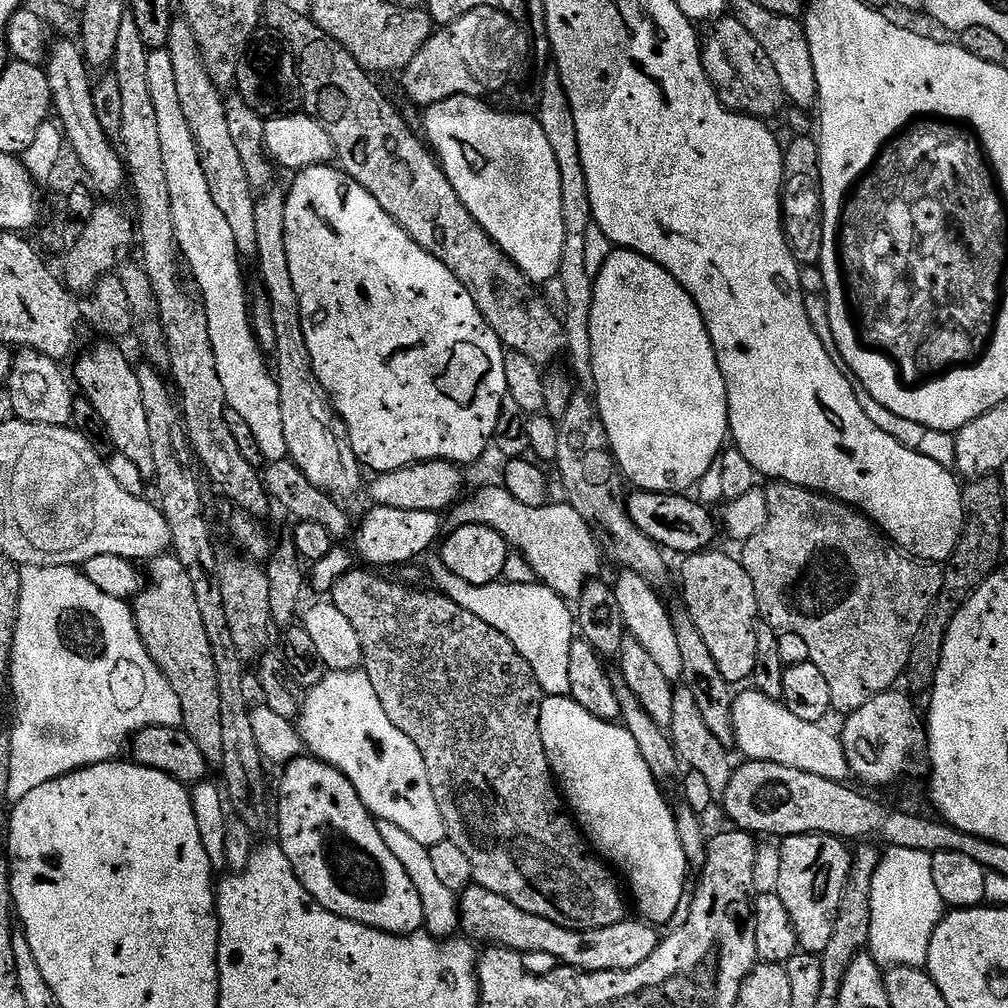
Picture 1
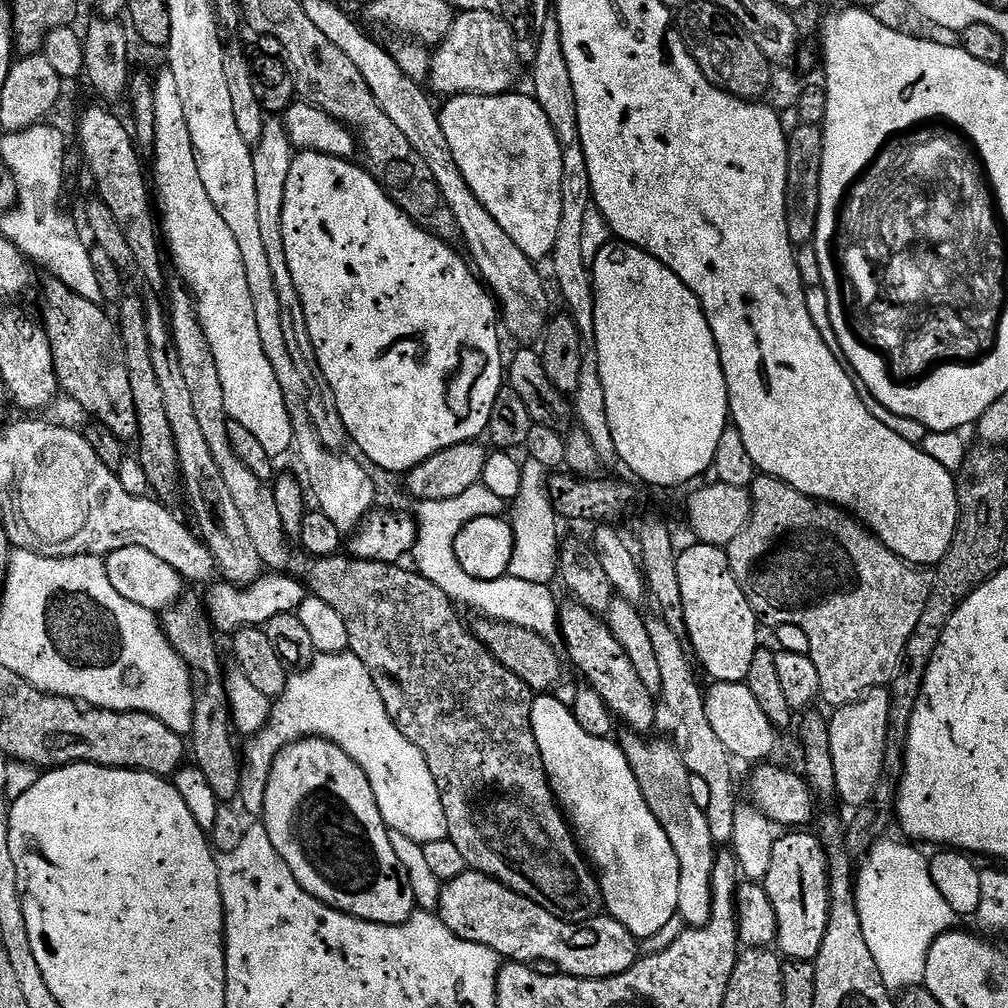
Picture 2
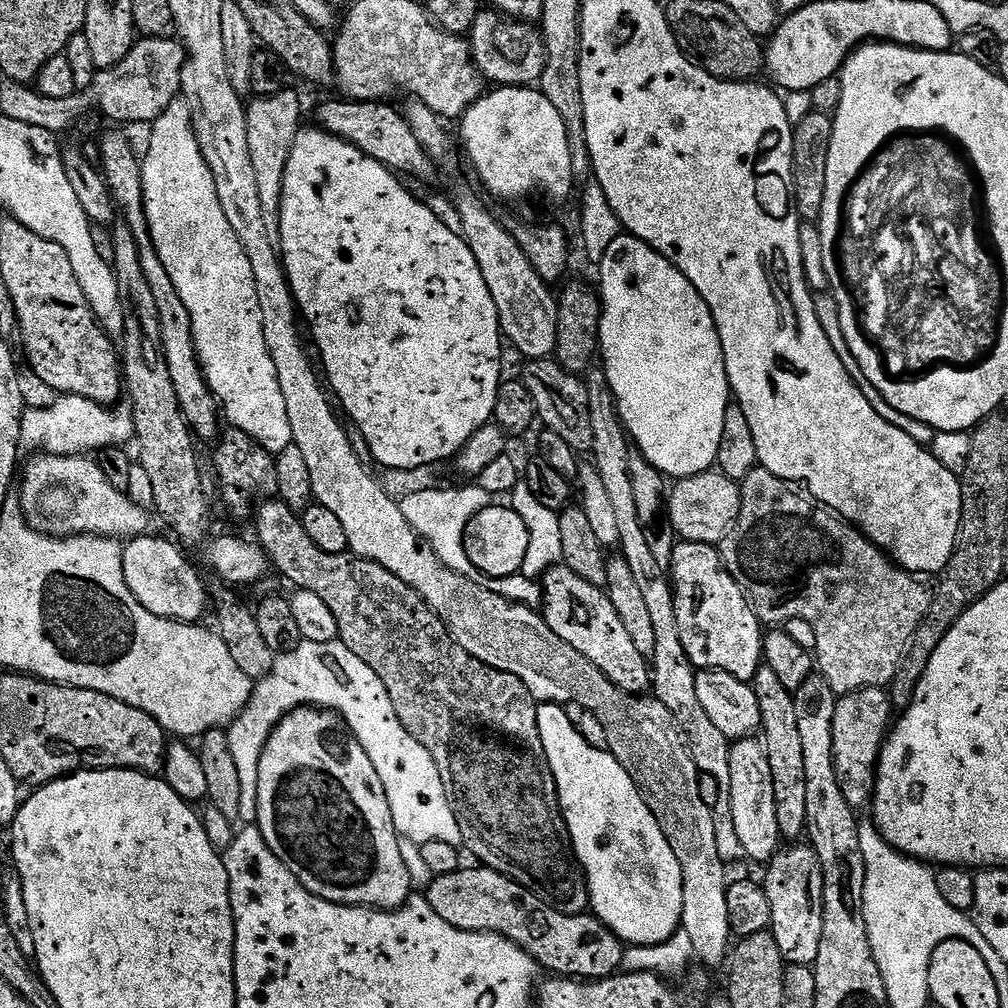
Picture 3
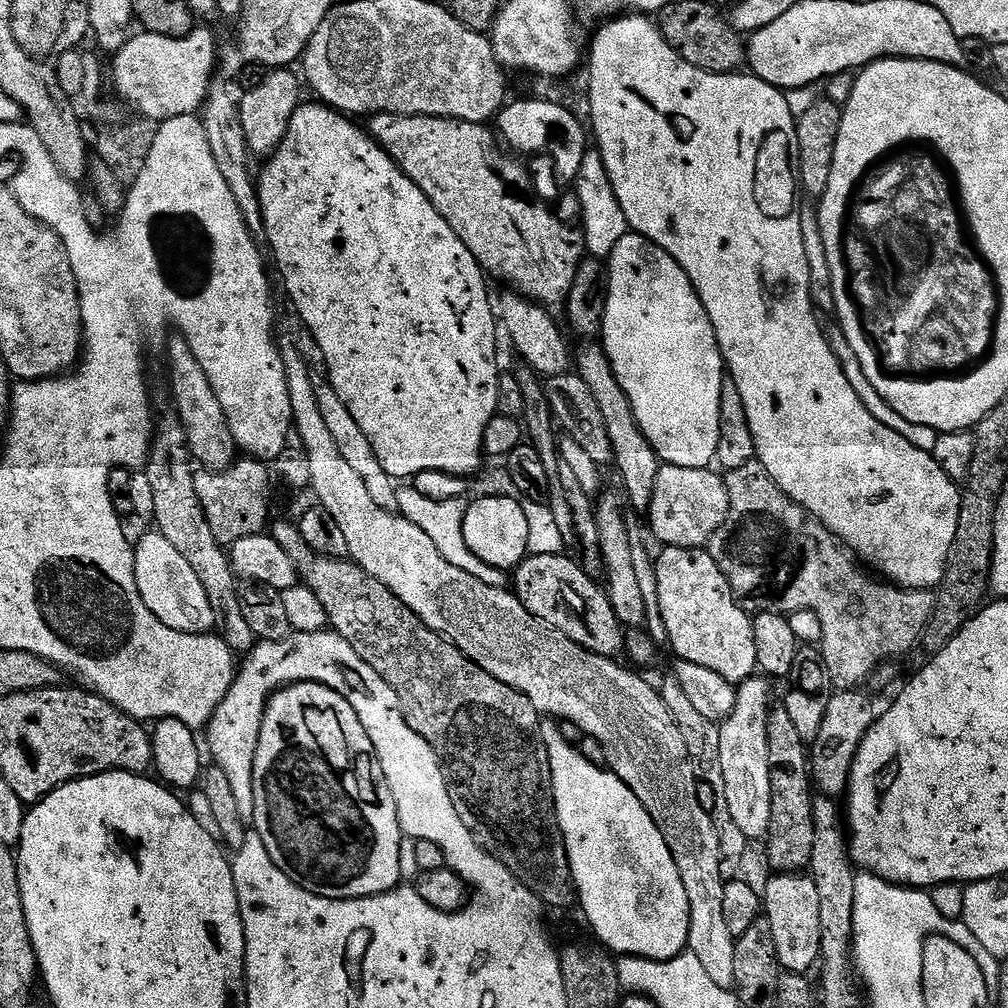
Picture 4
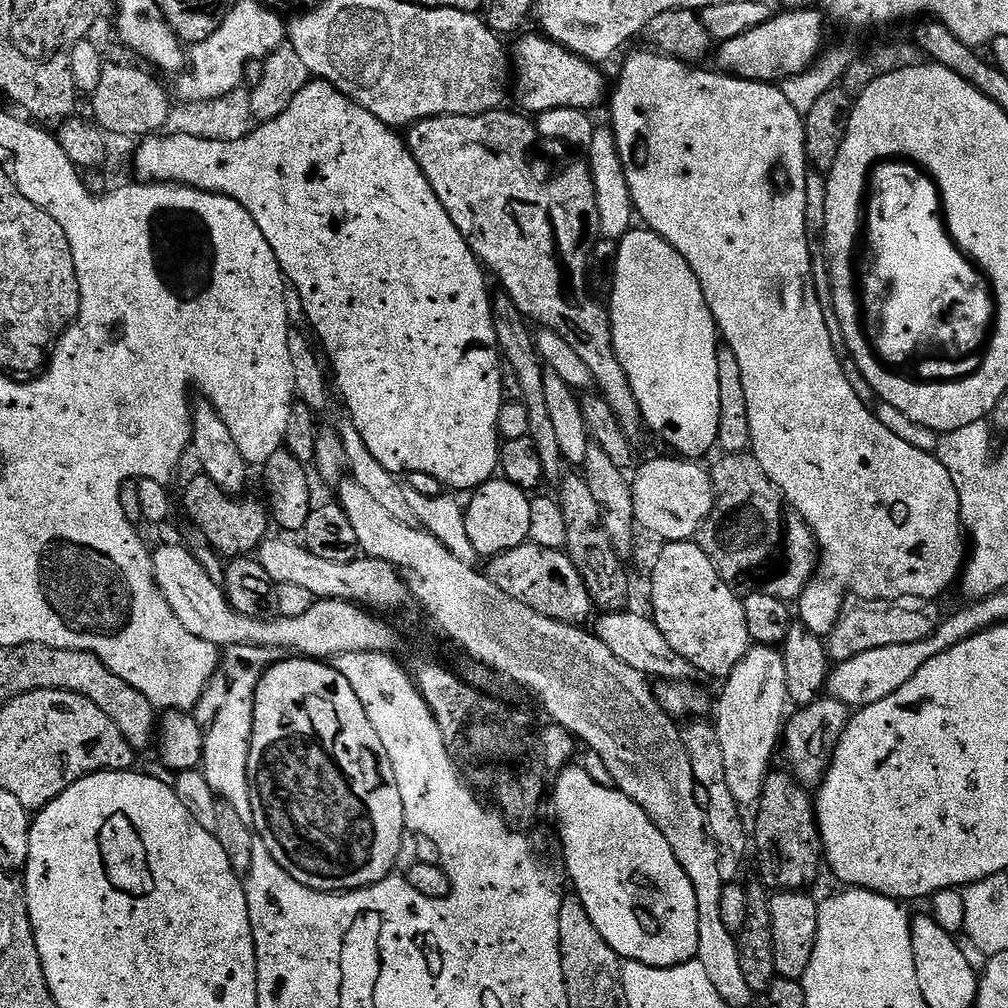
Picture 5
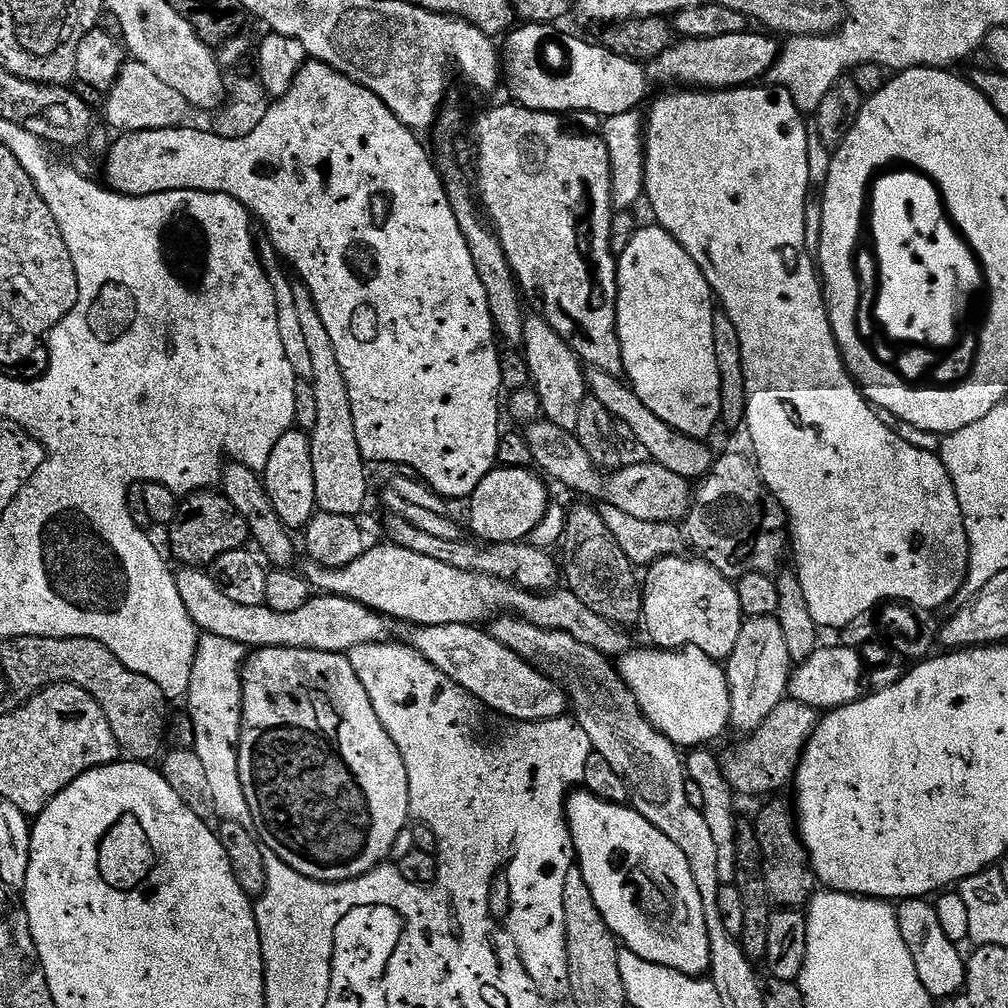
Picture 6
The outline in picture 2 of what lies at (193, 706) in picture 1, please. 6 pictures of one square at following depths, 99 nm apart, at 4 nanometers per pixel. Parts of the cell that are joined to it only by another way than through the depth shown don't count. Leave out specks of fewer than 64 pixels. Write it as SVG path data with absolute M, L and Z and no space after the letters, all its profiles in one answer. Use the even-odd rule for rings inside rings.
M185 594L181 596L180 601L176 603L173 608L168 609L167 612L163 613L162 623L164 625L164 633L166 638L174 646L174 650L180 657L185 660L188 664L188 670L192 673L192 682L196 689L196 701L194 702L194 722L192 723L192 730L190 733L190 752L196 755L196 760L194 760L195 767L202 770L202 774L206 774L206 779L210 781L210 786L214 790L214 794L217 796L221 802L232 802L237 799L240 795L240 776L242 773L242 758L238 753L238 748L236 752L236 744L232 741L232 736L234 737L234 728L232 723L232 713L228 707L228 690L226 687L226 672L225 669L220 669L220 652L216 649L216 639L218 639L217 633L214 631L211 622L208 620L208 616L204 610L204 606L199 595L191 596L191 594Z

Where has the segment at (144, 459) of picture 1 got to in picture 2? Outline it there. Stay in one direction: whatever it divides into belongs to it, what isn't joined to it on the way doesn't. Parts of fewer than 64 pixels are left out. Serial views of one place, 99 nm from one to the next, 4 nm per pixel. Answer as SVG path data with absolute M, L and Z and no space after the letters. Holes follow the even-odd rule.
M49 279L44 288L42 327L50 338L54 370L60 391L89 412L97 424L105 424L122 441L139 437L134 393L130 391L130 370L126 370L126 350L115 319L108 320L101 305L90 302L61 280Z

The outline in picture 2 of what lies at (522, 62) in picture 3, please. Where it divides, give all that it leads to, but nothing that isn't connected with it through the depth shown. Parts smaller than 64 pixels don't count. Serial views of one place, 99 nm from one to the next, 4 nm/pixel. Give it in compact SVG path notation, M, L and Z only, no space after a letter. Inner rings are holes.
M488 11L459 13L447 39L431 57L429 87L441 96L499 96L515 87L520 58L514 46L513 25Z

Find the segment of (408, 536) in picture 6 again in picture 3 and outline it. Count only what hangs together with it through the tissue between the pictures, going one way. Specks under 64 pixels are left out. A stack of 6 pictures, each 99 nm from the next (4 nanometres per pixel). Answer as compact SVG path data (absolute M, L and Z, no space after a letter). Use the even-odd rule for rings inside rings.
M557 566L544 573L542 589L543 618L562 642L570 642L578 654L586 654L586 658L622 690L644 694L651 689L649 657L638 654L626 626L622 626L622 618L618 618L618 610L614 610L614 602L610 602L603 587L591 585L565 566Z

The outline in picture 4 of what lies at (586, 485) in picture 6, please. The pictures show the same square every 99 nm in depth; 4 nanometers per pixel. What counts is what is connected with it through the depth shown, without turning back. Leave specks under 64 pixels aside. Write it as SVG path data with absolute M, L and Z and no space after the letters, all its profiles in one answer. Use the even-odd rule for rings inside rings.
M664 464L658 470L658 482L654 484L654 498L648 511L648 526L652 535L671 548L704 548L726 522L730 510L730 494L724 484L724 476L711 467L691 468Z

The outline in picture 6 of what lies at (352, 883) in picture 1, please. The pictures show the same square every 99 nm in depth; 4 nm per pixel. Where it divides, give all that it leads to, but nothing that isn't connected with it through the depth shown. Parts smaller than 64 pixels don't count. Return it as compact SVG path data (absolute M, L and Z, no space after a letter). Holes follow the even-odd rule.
M257 648L242 665L242 679L244 705L240 719L238 787L246 793L246 803L250 805L252 822L261 845L267 851L278 854L278 858L282 858L286 866L298 870L298 874L327 884L353 880L381 867L388 860L398 833L409 827L410 786L406 762L402 762L402 754L398 746L394 746L394 738L390 738L386 726L382 726L382 718L374 714L374 702L370 702L370 694L366 694L366 686L362 686L354 666L350 666L347 655L342 652L323 652L309 648Z

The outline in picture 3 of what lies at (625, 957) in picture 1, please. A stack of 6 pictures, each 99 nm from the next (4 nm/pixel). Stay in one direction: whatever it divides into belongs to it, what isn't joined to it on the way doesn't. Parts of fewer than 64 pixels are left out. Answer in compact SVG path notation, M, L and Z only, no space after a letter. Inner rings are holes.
M461 866L454 870L454 874L432 877L426 889L426 899L442 922L450 922L450 926L463 932L493 932L504 936L534 957L541 969L549 968L552 971L549 973L560 978L595 982L621 971L626 945L595 915L562 914L493 868L475 867Z

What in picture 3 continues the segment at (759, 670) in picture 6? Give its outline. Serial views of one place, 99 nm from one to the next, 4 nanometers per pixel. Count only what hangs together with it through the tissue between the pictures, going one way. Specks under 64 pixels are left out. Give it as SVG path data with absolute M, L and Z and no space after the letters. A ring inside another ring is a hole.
M759 739L737 740L730 747L730 810L734 814L734 831L742 842L742 850L750 861L757 860L760 866L781 851L782 837L778 830L778 810L774 806L774 778L770 778L770 762L764 753L764 745Z

